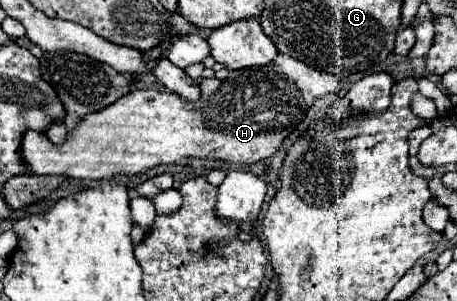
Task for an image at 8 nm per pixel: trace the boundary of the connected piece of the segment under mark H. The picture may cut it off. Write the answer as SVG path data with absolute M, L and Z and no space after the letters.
M278 54L272 64L260 68L232 70L228 78L202 78L200 100L186 102L180 96L160 90L132 90L108 108L88 114L62 146L54 146L42 132L26 132L22 156L32 174L68 174L80 180L110 180L114 176L136 176L164 164L180 164L184 158L214 158L230 164L254 164L272 156L284 138L304 120L316 98L328 96L338 88L330 72L320 72L296 58Z

